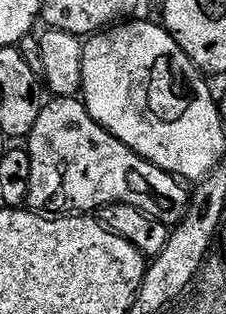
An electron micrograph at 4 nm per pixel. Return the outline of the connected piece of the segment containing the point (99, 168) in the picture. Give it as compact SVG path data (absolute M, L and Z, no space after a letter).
M60 98L49 99L45 108L39 109L36 124L26 140L26 151L31 160L31 183L53 184L64 191L64 196L80 214L92 214L95 208L107 209L109 206L125 204L165 226L181 223L190 208L189 189L183 188L181 181L171 172L163 172L149 160L143 160L138 153L130 150L118 138L114 138L89 113L80 111L76 104L69 107Z

